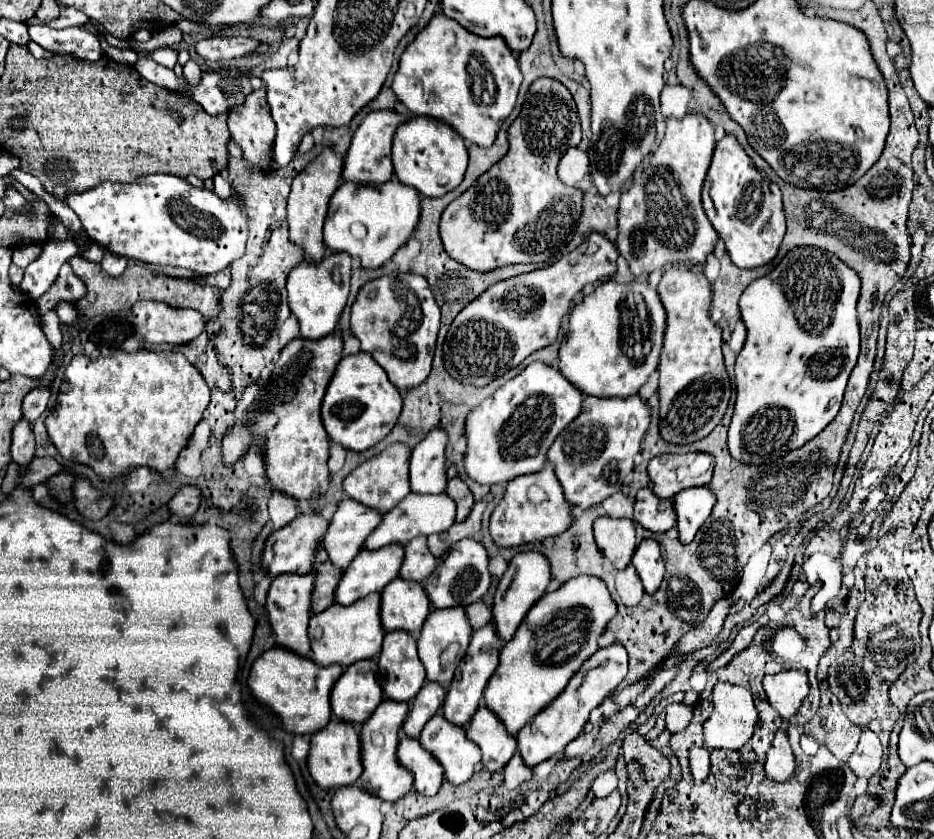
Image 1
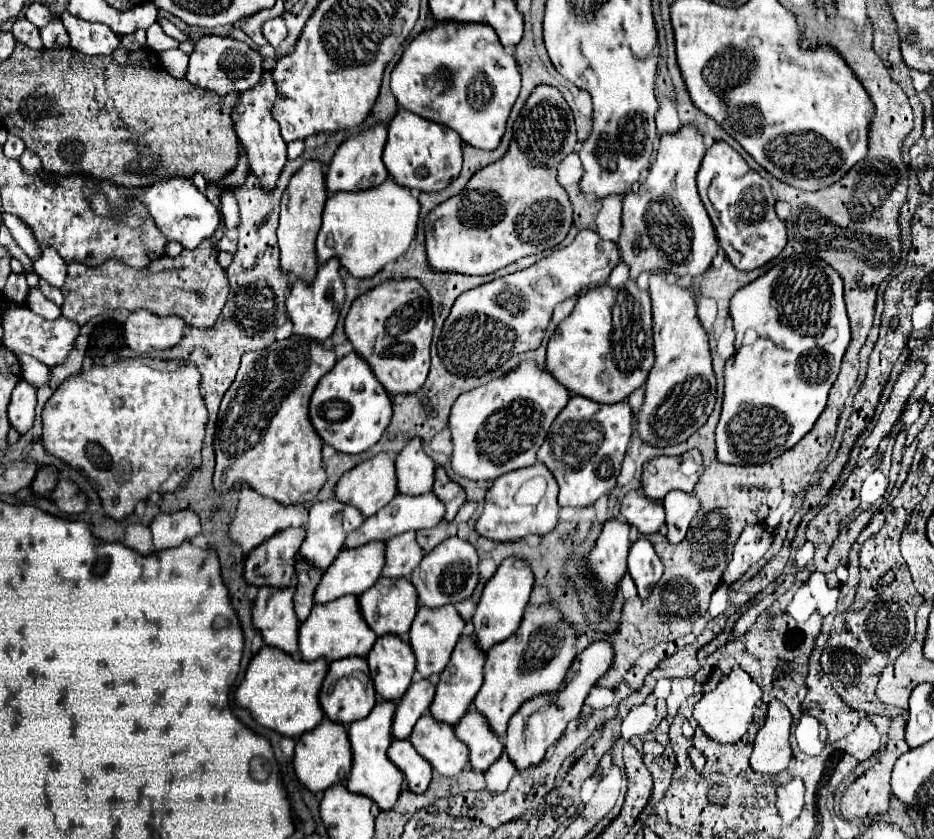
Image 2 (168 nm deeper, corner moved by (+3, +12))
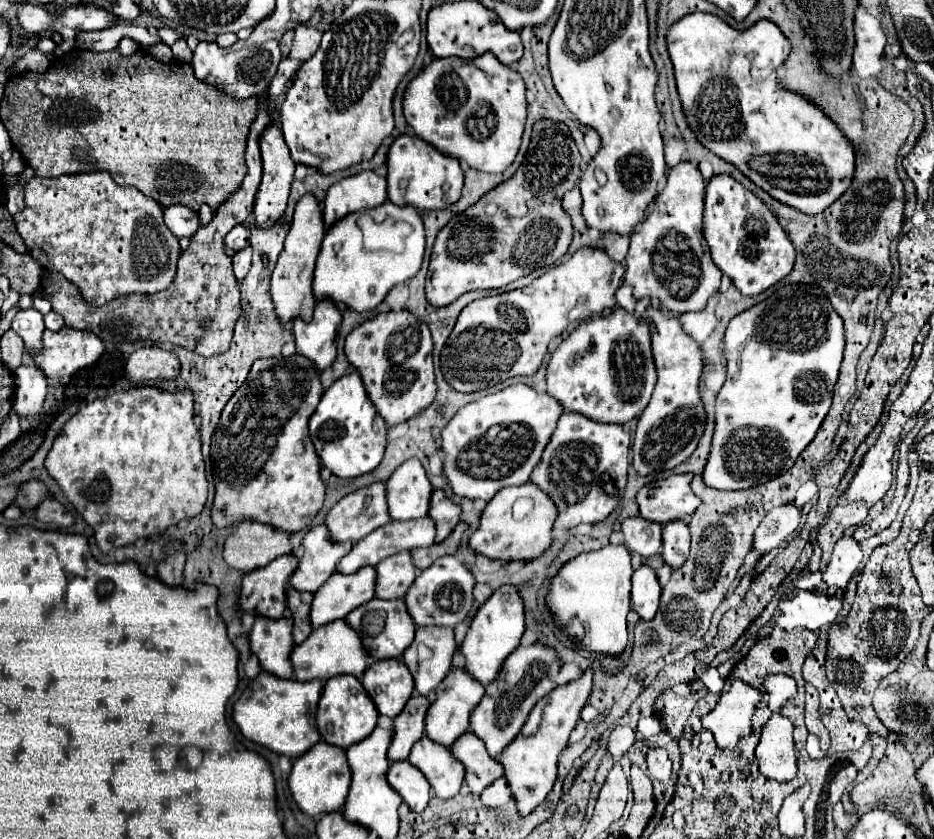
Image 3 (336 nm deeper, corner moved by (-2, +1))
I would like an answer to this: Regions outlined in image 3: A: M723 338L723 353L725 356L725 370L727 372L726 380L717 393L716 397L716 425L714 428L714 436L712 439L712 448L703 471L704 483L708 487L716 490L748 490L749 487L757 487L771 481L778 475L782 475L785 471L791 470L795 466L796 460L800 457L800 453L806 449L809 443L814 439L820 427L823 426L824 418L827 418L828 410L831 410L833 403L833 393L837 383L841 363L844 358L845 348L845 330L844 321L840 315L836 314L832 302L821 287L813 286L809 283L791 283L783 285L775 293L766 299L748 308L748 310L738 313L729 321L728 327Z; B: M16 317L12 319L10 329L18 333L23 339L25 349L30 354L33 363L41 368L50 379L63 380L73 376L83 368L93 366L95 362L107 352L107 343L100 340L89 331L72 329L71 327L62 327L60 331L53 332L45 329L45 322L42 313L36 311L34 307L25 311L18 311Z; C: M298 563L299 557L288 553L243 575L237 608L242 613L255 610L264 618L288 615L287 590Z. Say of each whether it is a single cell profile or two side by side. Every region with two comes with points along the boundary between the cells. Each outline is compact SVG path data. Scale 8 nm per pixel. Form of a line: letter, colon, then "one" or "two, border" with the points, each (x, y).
A: one
B: two, border (45, 329), (42, 332), (40, 347), (27, 350)
C: one

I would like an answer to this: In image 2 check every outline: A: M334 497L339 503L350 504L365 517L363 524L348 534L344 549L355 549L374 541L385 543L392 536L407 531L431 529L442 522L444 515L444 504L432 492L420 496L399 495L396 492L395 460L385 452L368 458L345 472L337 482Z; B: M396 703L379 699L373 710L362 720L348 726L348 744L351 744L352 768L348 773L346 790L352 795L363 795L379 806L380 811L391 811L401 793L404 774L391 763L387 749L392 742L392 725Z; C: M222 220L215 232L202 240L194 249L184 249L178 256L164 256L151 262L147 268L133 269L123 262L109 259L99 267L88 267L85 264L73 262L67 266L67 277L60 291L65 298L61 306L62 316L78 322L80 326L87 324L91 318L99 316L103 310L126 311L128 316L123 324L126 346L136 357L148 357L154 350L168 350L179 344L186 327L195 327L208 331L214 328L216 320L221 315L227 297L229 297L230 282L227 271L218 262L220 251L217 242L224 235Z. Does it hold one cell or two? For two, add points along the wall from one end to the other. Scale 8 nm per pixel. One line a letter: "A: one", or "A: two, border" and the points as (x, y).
A: two, border (398, 493), (374, 513), (365, 517)
B: one
C: two, border (127, 313), (146, 309), (151, 314), (160, 316), (177, 315), (187, 326)

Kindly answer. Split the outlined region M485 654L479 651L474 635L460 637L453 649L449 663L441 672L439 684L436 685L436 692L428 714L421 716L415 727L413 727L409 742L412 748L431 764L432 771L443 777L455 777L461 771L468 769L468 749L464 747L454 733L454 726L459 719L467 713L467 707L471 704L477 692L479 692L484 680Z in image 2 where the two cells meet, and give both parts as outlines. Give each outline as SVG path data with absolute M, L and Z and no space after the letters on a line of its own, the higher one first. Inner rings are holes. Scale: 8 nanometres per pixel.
M474 635L460 637L453 649L449 663L441 672L439 684L436 685L436 692L428 713L435 718L435 721L444 722L452 727L459 722L459 719L467 713L467 707L471 704L477 692L479 692L484 680L485 654L479 651Z
M431 713L421 716L413 727L410 738L412 748L431 764L432 771L443 777L455 777L461 771L468 769L468 749L464 747L454 733L454 727L444 722L435 721Z

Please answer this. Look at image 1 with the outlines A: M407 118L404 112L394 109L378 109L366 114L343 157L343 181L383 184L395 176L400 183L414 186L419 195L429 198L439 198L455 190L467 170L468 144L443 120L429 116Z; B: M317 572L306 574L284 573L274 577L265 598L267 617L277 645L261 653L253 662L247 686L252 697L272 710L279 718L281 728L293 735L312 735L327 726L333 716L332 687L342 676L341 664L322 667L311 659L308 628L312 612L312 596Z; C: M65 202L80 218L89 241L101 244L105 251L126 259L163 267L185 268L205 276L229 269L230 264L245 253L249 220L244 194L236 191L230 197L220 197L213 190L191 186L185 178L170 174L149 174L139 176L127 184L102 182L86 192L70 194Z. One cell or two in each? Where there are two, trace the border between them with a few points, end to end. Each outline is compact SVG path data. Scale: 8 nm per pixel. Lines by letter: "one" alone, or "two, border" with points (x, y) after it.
A: two, border (407, 120), (395, 130), (392, 138), (390, 158), (394, 175)
B: two, border (276, 646), (287, 647), (300, 655), (310, 657)
C: one

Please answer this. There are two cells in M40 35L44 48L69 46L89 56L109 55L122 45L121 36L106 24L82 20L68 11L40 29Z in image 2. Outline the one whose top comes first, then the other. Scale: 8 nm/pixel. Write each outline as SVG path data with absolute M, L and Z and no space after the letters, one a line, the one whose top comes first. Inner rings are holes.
M68 11L58 19L67 30L69 47L84 55L109 55L122 45L121 36L106 24L82 20Z
M59 19L53 20L52 23L40 29L40 35L44 48L58 49L69 46L67 30L62 26Z

